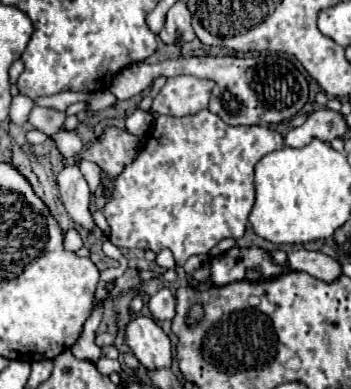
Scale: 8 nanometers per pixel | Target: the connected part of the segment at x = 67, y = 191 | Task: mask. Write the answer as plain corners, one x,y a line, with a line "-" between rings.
66,163
56,173
56,183
60,189
60,199
68,211
68,215
74,219
74,223
92,229
92,213
88,211
88,185
86,179
76,163

